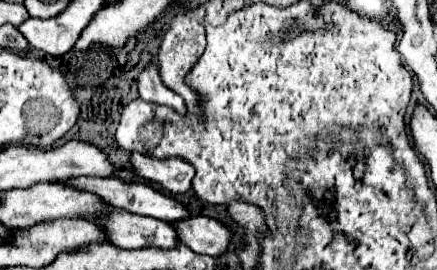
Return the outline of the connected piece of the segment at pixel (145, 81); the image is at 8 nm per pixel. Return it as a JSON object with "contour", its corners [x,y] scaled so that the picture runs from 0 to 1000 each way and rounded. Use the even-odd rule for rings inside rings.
{"contour":[[[355,241],[332,248],[332,263],[318,278],[318,352],[327,374],[382,389],[382,396],[400,404],[410,426],[428,419],[419,367],[400,337],[387,337],[387,322],[378,322],[368,307],[368,285],[364,285],[364,263]]]}

